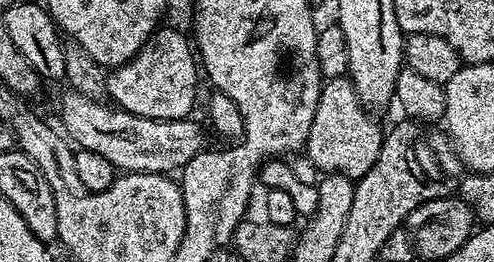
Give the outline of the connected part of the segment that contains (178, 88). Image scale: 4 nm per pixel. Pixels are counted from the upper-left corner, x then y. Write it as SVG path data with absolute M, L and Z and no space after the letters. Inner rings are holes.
M167 25L155 30L153 36L149 38L146 45L128 63L119 65L115 70L111 70L106 78L107 96L119 108L128 111L130 114L140 115L141 118L172 119L189 118L190 111L196 101L196 87L198 73L200 77L200 67L191 43L191 40L181 34L179 28Z

